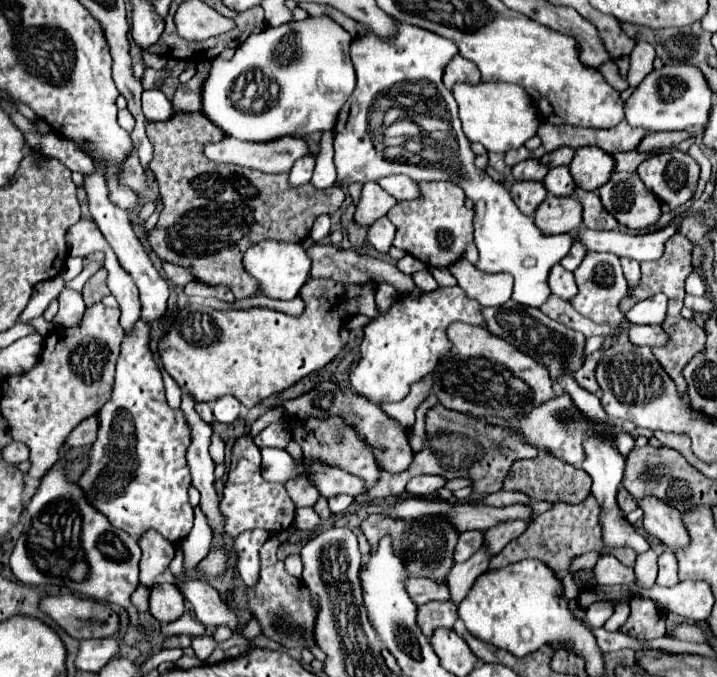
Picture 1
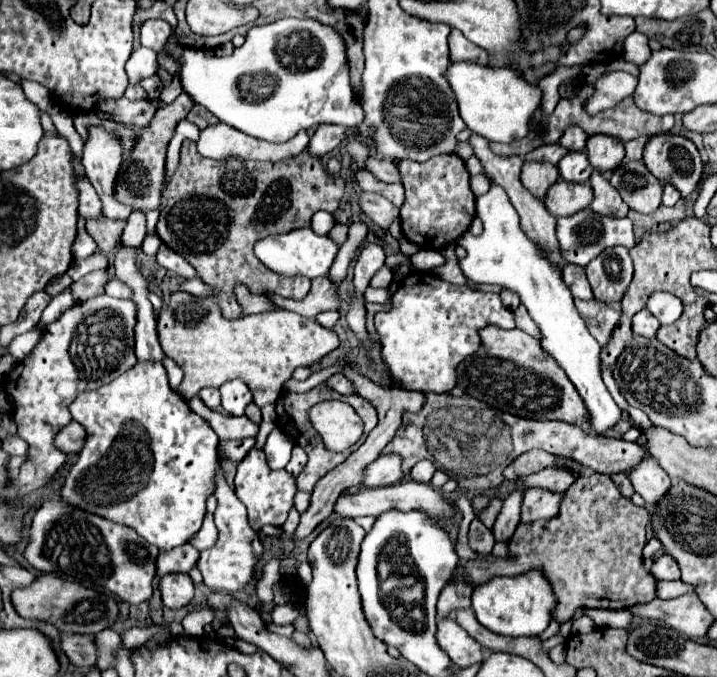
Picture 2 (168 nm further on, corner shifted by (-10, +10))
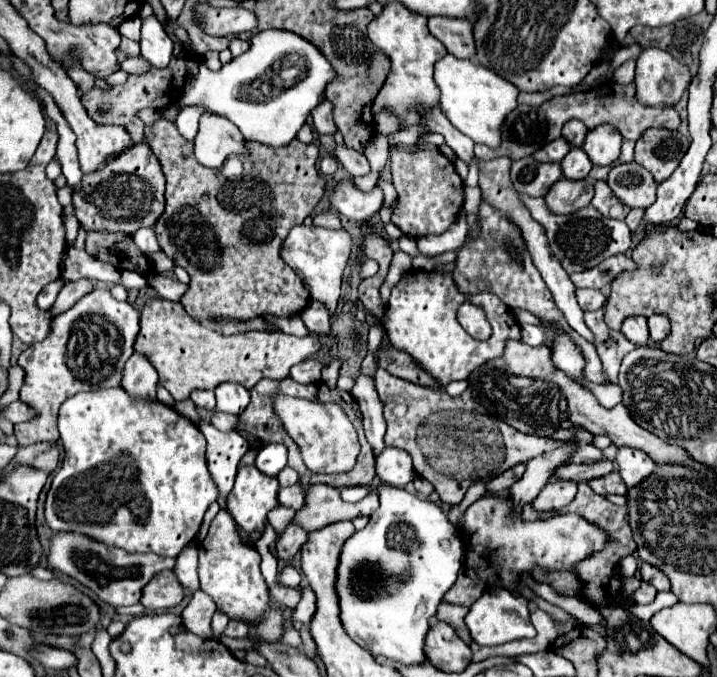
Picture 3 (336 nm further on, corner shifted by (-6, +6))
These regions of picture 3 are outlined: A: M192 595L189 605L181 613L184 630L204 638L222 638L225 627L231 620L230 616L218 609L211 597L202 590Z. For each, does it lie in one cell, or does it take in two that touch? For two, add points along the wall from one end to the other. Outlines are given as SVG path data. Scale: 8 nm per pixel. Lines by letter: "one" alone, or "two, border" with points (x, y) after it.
A: two, border (217, 607), (210, 622), (216, 637)

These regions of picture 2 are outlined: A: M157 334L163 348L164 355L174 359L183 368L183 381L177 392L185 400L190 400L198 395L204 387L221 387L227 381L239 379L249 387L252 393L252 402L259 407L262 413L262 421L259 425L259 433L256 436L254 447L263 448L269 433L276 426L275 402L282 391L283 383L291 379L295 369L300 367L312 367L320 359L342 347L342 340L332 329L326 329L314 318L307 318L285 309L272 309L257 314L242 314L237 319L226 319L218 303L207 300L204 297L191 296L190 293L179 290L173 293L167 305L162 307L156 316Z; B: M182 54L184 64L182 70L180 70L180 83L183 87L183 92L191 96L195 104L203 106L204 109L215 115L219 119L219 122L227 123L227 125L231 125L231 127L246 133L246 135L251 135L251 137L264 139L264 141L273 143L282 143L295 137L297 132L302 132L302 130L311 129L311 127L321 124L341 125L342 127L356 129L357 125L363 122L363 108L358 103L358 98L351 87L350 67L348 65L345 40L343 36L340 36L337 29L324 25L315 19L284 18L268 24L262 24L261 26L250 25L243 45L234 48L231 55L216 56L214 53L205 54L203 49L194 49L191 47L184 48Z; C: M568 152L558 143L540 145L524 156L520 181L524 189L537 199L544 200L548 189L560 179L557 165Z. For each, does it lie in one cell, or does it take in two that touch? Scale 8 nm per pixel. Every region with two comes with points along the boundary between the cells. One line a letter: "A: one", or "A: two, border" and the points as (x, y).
A: one
B: one
C: two, border (524, 160), (545, 161), (556, 165)

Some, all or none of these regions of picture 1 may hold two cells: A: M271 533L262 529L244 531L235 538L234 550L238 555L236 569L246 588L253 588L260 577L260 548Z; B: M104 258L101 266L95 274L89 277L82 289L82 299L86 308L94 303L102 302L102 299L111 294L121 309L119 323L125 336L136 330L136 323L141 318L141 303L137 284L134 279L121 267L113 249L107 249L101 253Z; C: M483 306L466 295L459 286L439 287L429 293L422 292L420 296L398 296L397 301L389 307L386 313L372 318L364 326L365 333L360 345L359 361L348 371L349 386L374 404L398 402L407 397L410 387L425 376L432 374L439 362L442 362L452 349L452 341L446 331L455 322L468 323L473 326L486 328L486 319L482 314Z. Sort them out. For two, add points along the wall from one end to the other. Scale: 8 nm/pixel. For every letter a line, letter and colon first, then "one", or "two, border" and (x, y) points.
A: one
B: two, border (103, 265), (107, 272), (105, 285), (110, 293)
C: one

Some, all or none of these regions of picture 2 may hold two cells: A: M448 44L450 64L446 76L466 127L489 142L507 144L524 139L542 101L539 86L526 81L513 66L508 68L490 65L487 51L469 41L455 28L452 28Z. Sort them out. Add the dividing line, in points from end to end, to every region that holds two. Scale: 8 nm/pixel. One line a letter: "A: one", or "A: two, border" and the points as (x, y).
A: two, border (450, 62), (471, 60), (478, 64), (489, 64)

